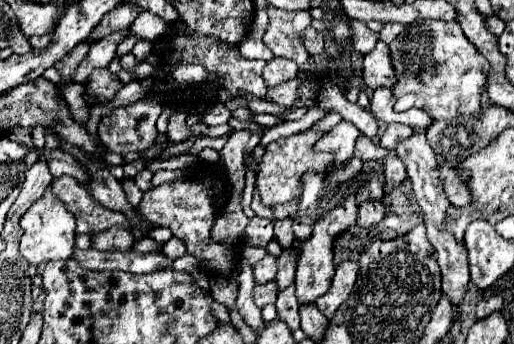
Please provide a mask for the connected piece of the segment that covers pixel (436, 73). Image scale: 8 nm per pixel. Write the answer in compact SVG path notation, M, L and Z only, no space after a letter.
M412 22L396 36L396 40L390 42L388 48L396 70L396 86L392 86L396 112L406 112L416 106L432 120L448 120L458 114L470 114L474 118L480 116L488 60L472 46L472 42L468 42L468 38L464 38L458 22Z

